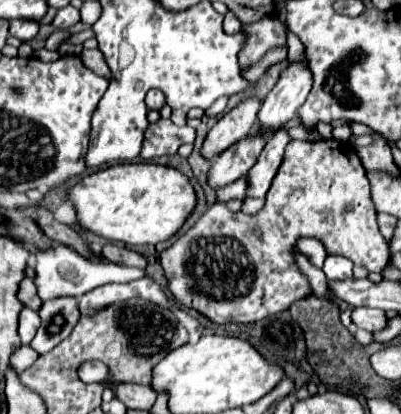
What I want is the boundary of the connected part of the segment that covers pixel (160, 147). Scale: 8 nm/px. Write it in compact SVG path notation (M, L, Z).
M159 119L157 123L149 125L147 135L143 139L143 159L159 157L159 155L175 155L179 145L193 143L195 141L195 129L193 127L179 127L171 119Z

